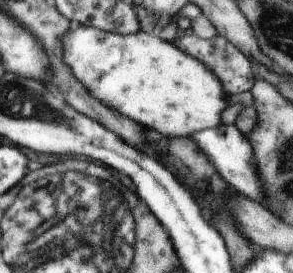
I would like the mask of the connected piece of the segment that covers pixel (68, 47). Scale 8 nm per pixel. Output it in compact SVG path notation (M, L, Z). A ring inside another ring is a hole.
M82 26L65 31L61 45L63 61L92 97L146 130L181 138L223 124L223 111L229 101L221 81L199 59L171 42L143 30L123 35Z

